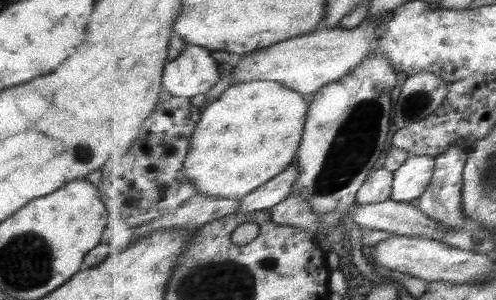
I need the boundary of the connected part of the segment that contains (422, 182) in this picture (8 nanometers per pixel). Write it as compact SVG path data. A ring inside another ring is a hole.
M412 156L395 173L393 199L410 203L421 199L430 188L438 167L436 156Z

